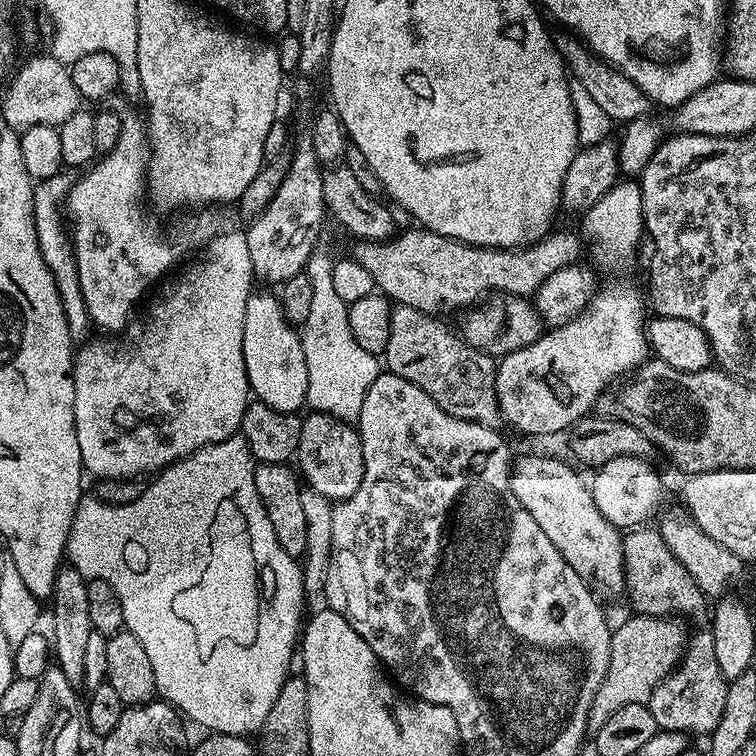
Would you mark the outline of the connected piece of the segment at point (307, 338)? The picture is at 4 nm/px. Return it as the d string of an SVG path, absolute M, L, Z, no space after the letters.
M323 250L313 252L308 259L306 271L310 286L314 286L314 294L310 301L310 314L302 325L300 341L302 354L306 354L306 366L314 370L315 387L317 384L324 388L323 411L356 422L362 414L362 402L366 402L366 390L370 390L374 378L380 376L382 364L373 353L362 350L362 346L358 346L350 334L349 304L342 302L334 290L333 263L333 257L328 257Z

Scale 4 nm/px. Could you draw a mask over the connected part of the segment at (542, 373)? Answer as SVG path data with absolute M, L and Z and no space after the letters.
M612 284L609 288L593 291L592 299L589 300L588 305L579 312L575 318L569 320L567 324L561 324L553 327L551 330L545 331L544 335L538 338L538 342L534 342L530 346L526 346L522 350L514 350L509 356L503 357L496 365L496 397L498 398L498 406L500 407L500 414L505 425L513 424L520 432L525 432L528 436L552 436L555 432L563 433L565 430L572 427L576 421L581 420L582 417L589 415L595 409L596 401L604 395L608 384L611 380L619 381L620 375L623 372L631 373L633 370L645 363L650 356L650 345L648 343L648 334L646 331L646 315L644 316L644 308L646 312L646 304L640 296L632 288L627 288L624 284Z

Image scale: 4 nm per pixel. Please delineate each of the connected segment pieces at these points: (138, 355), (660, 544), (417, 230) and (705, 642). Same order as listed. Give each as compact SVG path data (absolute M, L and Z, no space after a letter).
M225 230L215 236L212 241L205 244L200 256L193 264L185 263L179 269L180 277L161 294L160 300L156 300L148 308L141 324L129 323L123 332L115 338L93 339L85 343L84 348L75 353L72 365L72 377L74 378L74 426L78 434L78 450L82 454L84 472L87 475L96 476L97 481L102 480L131 480L144 478L147 472L159 473L170 464L204 448L207 444L222 442L226 438L237 435L242 422L242 414L246 414L246 406L250 402L250 389L248 387L248 375L246 374L246 362L242 354L242 334L244 333L244 319L246 318L246 302L253 291L254 273L250 262L250 246L246 246L246 231L231 232Z
M637 526L623 537L624 541L624 586L626 597L635 611L642 616L670 616L685 618L696 616L704 608L704 592L690 578L686 566L670 554L670 546L652 526Z
M423 226L411 227L390 240L353 243L351 255L370 270L376 288L389 301L429 314L444 314L440 312L452 312L455 308L467 310L489 294L531 297L554 270L562 270L581 259L581 237L572 232L553 230L538 243L524 248L479 248L430 232Z
M693 631L688 637L682 663L665 676L654 690L654 694L650 694L647 706L650 714L654 714L657 729L682 732L693 737L707 737L716 729L718 722L722 722L727 689L728 681L718 670L718 660L714 658L714 638L711 631Z

